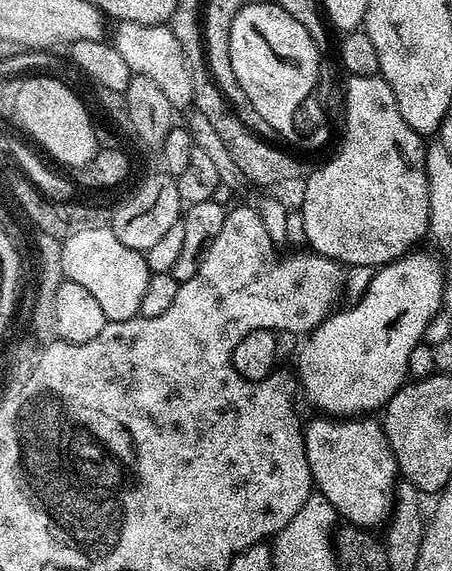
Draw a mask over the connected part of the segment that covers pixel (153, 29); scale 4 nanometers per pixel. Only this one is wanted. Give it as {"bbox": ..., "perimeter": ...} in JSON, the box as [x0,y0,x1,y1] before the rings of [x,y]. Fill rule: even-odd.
{"bbox":[110,20,197,109],"perimeter":[[[129,20],[119,21],[115,25],[116,33],[110,36],[110,43],[122,54],[126,66],[133,74],[150,78],[170,98],[177,109],[191,105],[196,98],[197,73],[192,73],[190,58],[182,50],[182,42],[172,32],[168,24],[139,24]]]}

